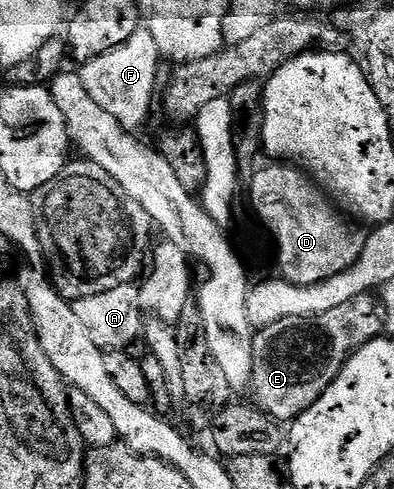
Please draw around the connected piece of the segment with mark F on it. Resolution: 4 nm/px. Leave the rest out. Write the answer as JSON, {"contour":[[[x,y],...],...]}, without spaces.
{"contour":[[[139,29],[123,45],[95,57],[80,68],[79,74],[87,93],[95,97],[95,105],[107,109],[115,121],[126,129],[137,129],[145,123],[149,106],[153,103],[153,90],[157,87],[157,63],[162,62],[155,37],[144,29]]]}

